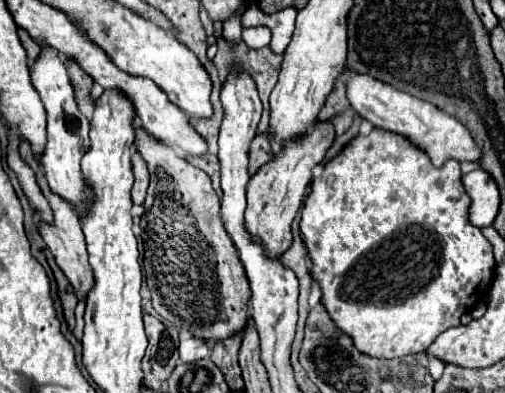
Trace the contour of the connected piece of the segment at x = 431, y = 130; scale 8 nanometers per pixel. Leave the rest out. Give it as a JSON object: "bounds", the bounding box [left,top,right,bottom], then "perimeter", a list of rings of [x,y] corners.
{"bounds":[339,66,479,166],"perimeter":[[[347,66],[339,72],[339,80],[345,84],[347,100],[359,116],[367,118],[373,126],[403,134],[405,138],[415,142],[419,148],[423,148],[435,166],[443,166],[443,162],[449,158],[457,158],[459,162],[463,162],[463,160],[477,162],[479,160],[479,150],[477,150],[471,134],[467,132],[467,128],[463,128],[463,124],[459,124],[453,116],[447,116],[433,104],[419,100],[411,94],[399,92],[397,88],[391,88],[389,84],[375,80],[373,76],[363,76],[359,72],[351,72],[351,68],[347,68]]]}

